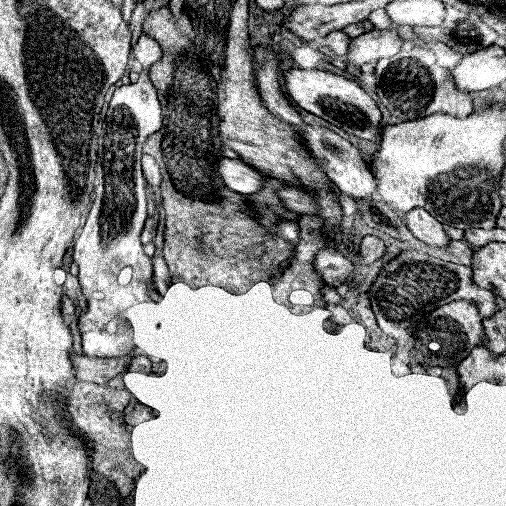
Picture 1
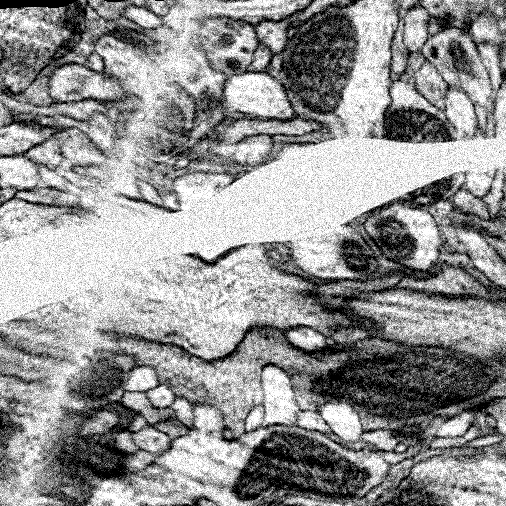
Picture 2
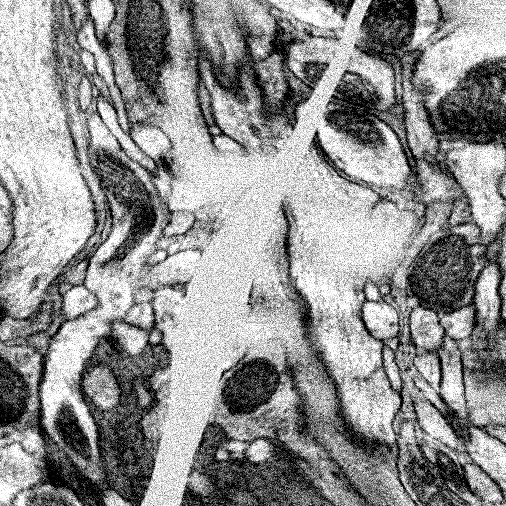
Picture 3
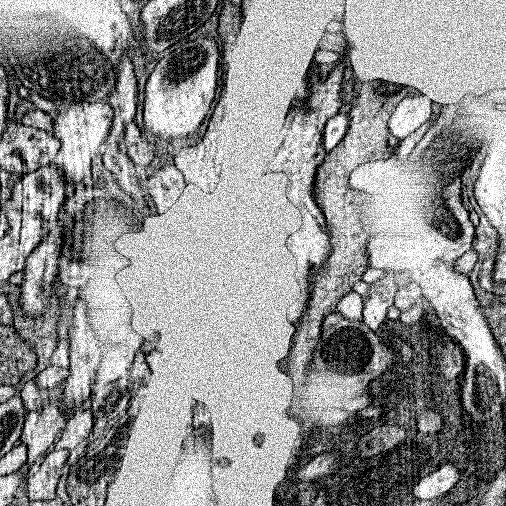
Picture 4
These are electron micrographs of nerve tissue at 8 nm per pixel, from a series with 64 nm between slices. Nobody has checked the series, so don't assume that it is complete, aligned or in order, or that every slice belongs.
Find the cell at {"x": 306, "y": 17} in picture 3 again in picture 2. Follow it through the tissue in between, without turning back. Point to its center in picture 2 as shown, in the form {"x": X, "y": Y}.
{"x": 484, "y": 257}

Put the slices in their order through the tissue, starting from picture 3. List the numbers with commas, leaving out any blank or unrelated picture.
3, 4, 2, 1

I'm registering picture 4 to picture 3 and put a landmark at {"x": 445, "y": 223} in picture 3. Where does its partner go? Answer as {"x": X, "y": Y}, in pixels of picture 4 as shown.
{"x": 109, "y": 182}

